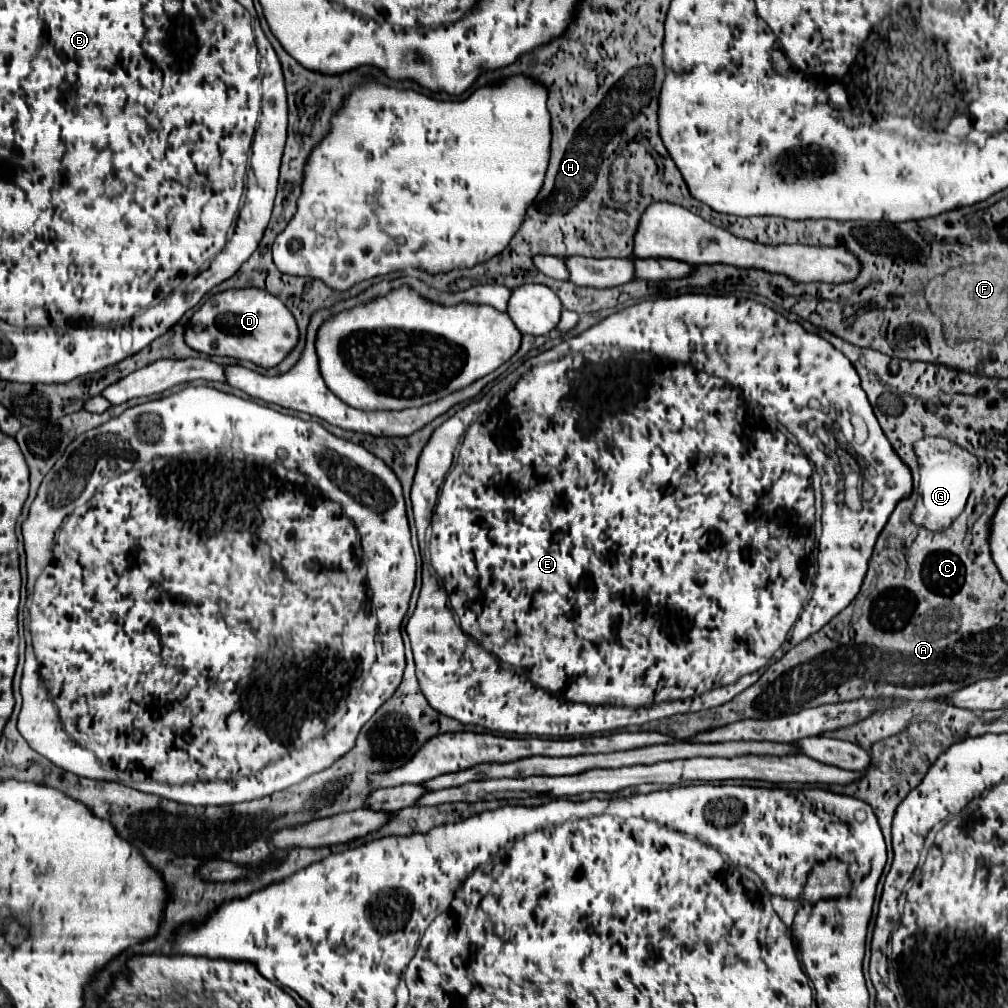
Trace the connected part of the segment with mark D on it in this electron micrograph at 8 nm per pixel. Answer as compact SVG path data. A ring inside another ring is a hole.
M232 288L214 294L194 312L184 342L208 356L230 356L250 360L262 368L278 366L298 340L298 326L290 310L262 288Z

